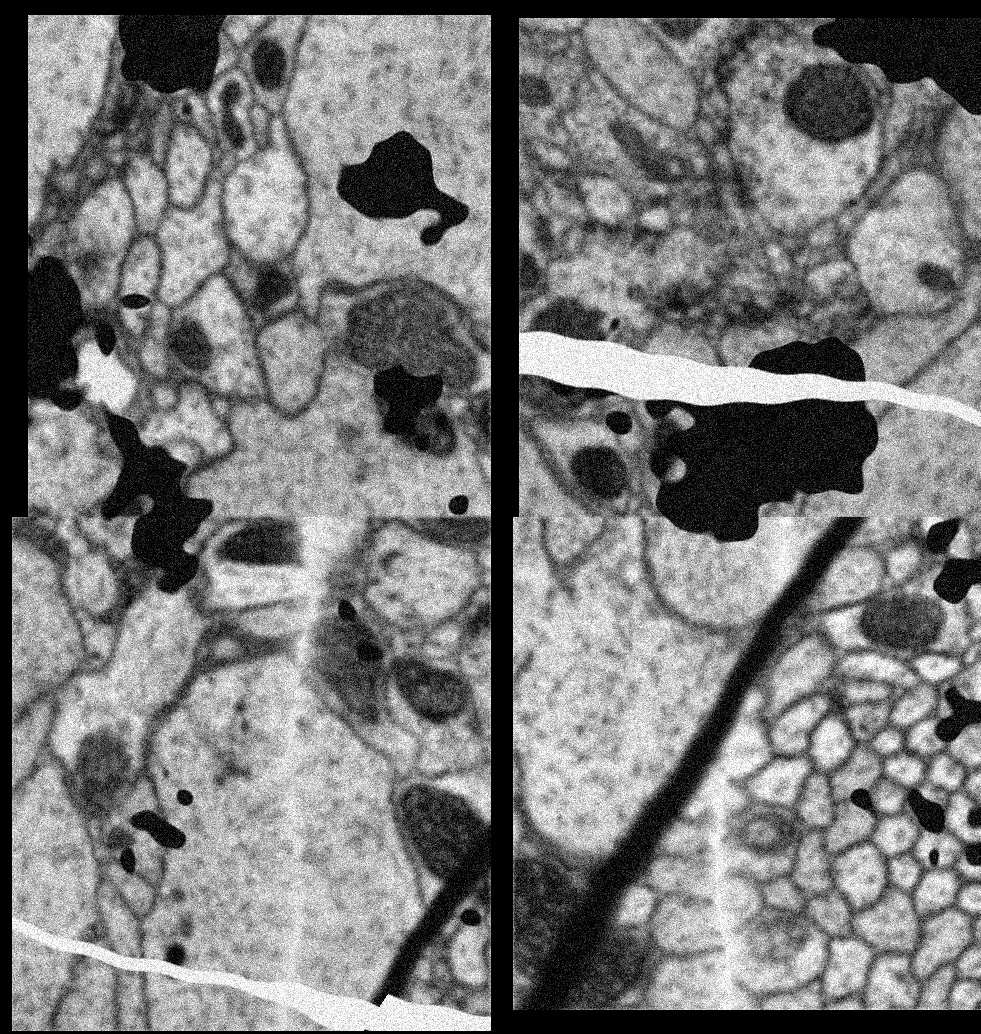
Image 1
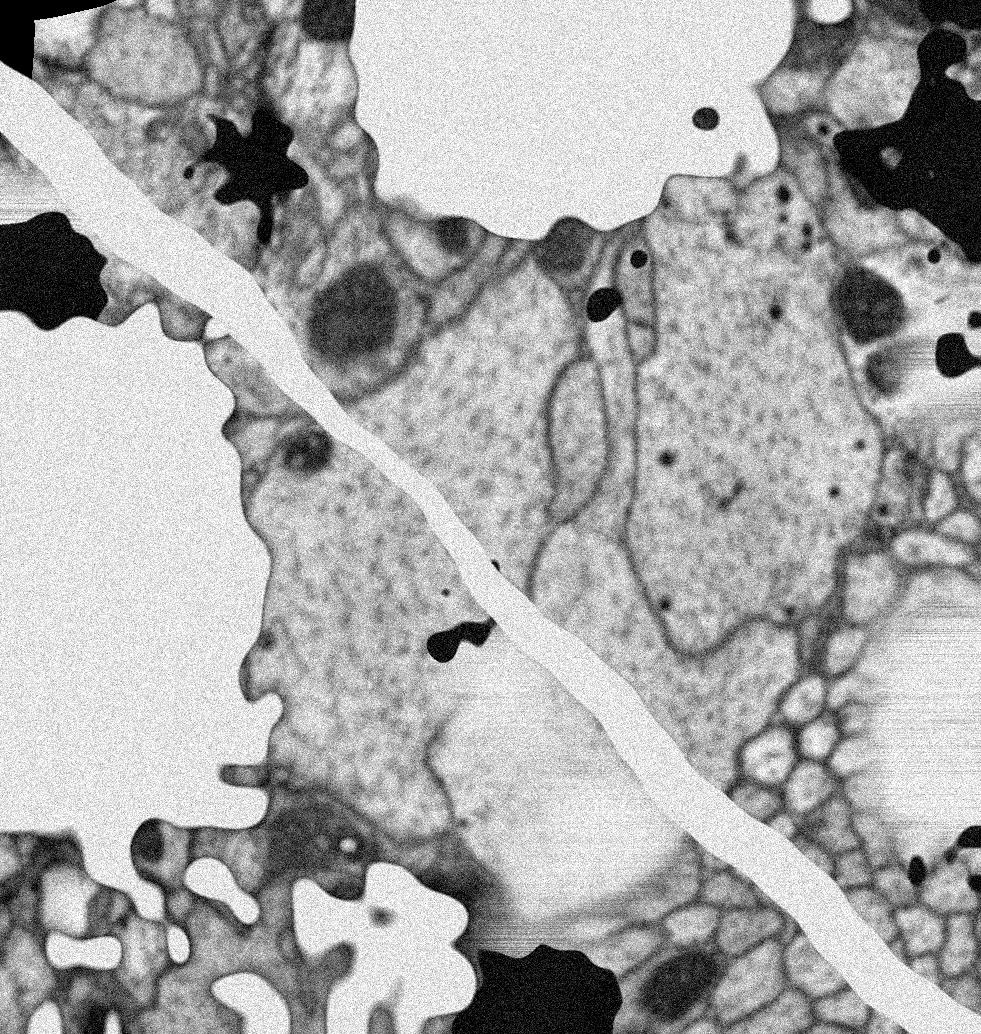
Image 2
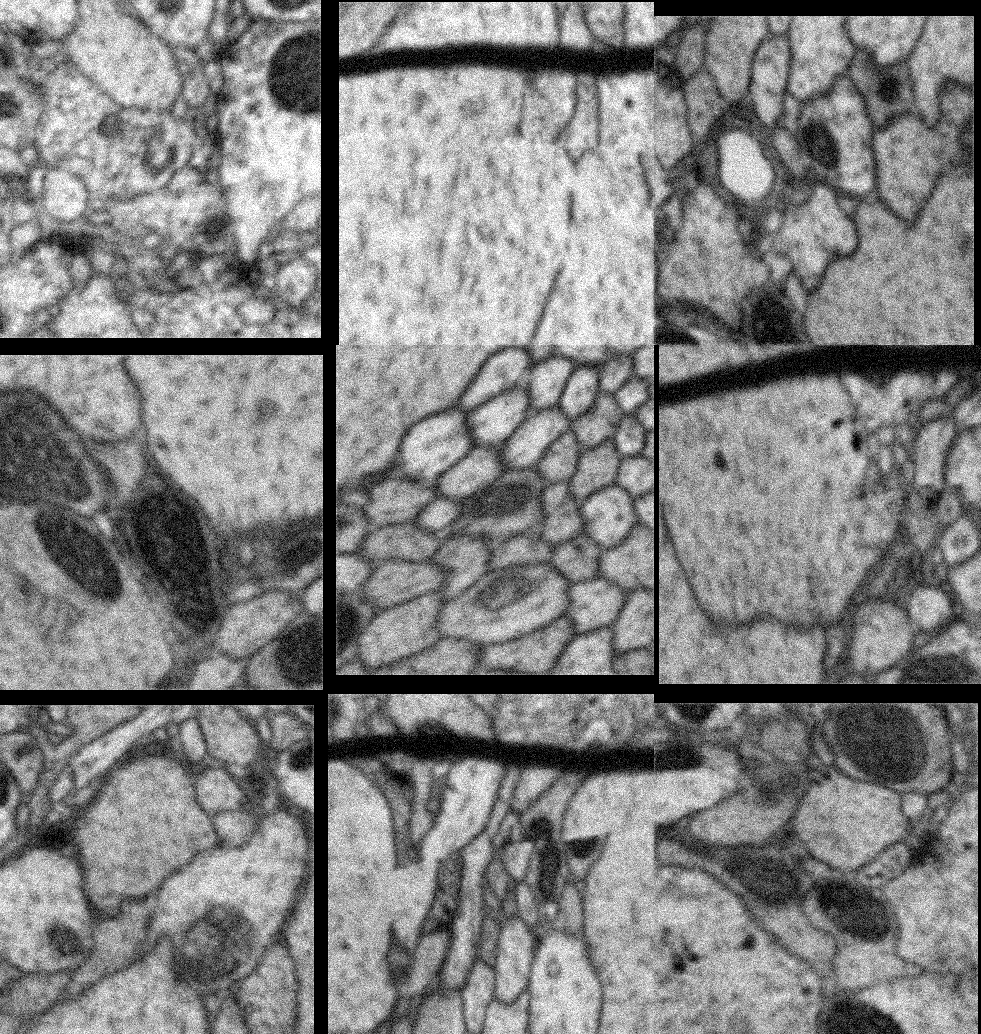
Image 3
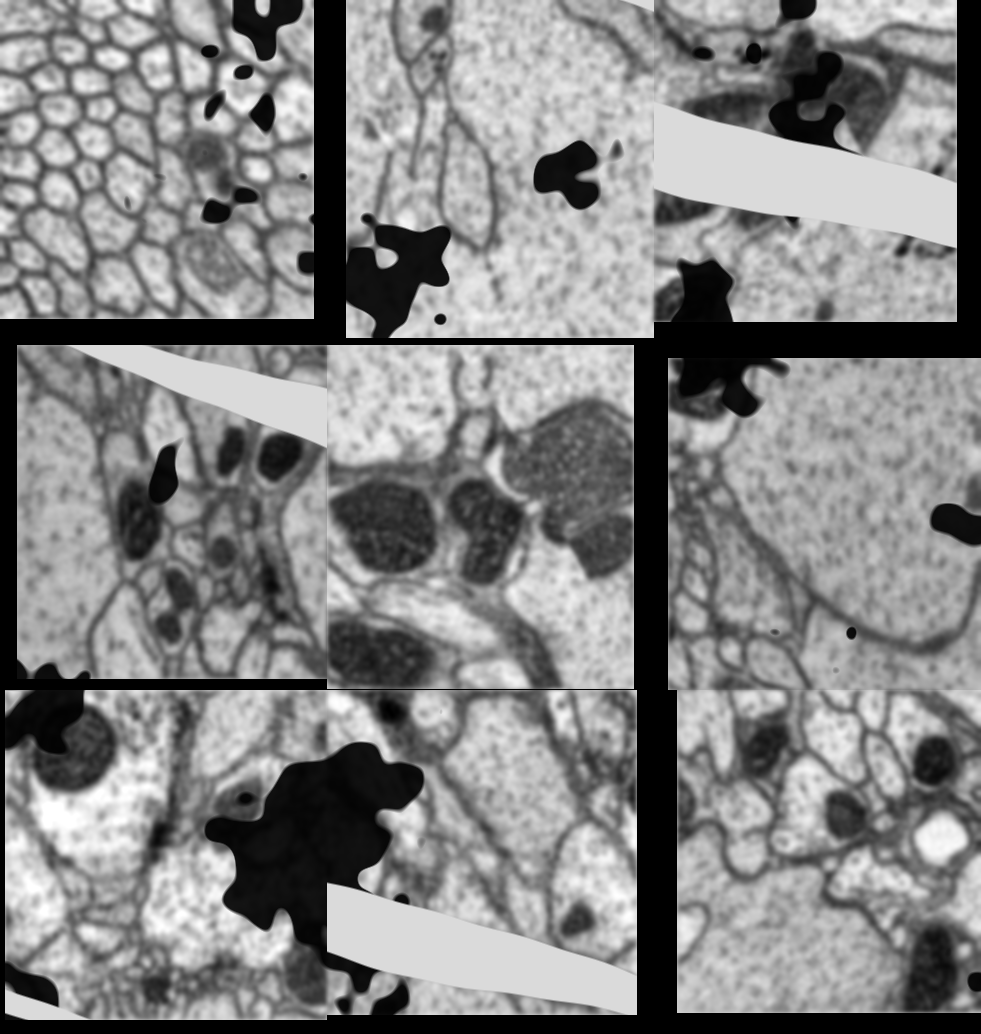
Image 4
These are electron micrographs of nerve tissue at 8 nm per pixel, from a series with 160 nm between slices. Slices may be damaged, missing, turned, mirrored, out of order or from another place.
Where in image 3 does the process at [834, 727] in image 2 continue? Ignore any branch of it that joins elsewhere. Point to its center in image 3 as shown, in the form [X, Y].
[496, 420]

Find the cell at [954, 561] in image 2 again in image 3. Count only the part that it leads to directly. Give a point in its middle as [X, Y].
[929, 608]

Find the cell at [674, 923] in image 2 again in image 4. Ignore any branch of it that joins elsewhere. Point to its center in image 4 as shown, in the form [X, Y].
[327, 590]

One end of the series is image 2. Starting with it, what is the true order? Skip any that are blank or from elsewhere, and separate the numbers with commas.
2, 3, 1, 4

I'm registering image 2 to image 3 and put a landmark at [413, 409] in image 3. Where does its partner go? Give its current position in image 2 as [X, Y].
[725, 736]

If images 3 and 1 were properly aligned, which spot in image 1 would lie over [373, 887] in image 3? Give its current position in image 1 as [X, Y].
[32, 106]

